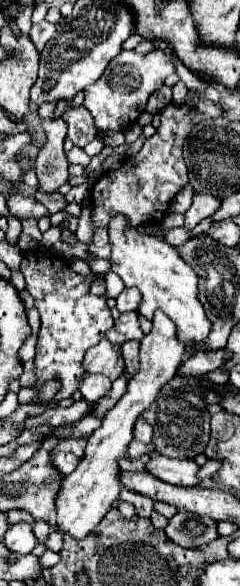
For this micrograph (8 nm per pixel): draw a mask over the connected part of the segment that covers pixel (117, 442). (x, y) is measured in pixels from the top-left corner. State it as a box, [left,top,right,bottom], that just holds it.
[56,311,186,539]

